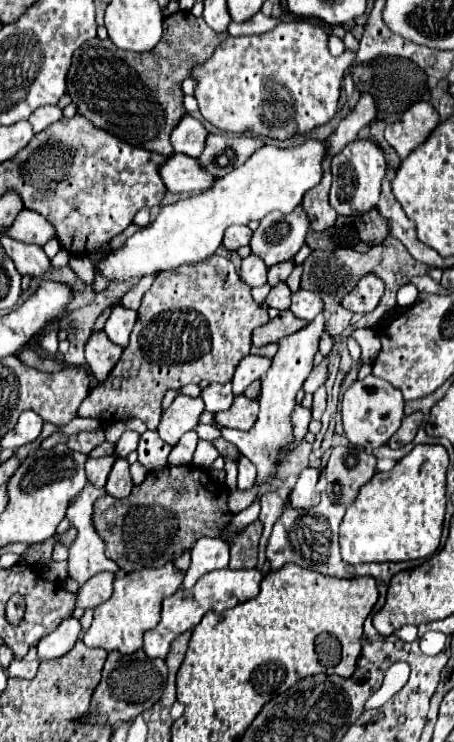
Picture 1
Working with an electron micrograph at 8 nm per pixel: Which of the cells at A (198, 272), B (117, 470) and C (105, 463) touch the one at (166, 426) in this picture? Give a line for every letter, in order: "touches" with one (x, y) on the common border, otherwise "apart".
A: touches (160, 419)
B: apart
C: apart

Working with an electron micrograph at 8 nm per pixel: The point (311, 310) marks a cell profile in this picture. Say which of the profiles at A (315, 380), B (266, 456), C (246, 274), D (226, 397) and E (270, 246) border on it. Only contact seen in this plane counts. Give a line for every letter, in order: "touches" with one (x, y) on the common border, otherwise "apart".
A: apart
B: touches (315, 317)
C: apart
D: apart
E: apart

